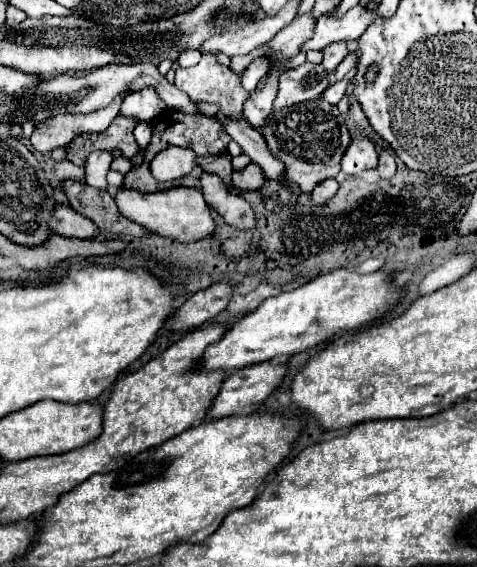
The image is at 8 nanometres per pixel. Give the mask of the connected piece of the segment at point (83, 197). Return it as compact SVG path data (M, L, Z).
M66 180L64 182L64 192L70 200L70 206L84 214L86 218L90 218L100 230L112 232L116 236L128 234L128 236L148 236L150 232L136 224L130 222L128 218L124 218L114 202L114 198L108 192L96 190L84 182L78 180Z

